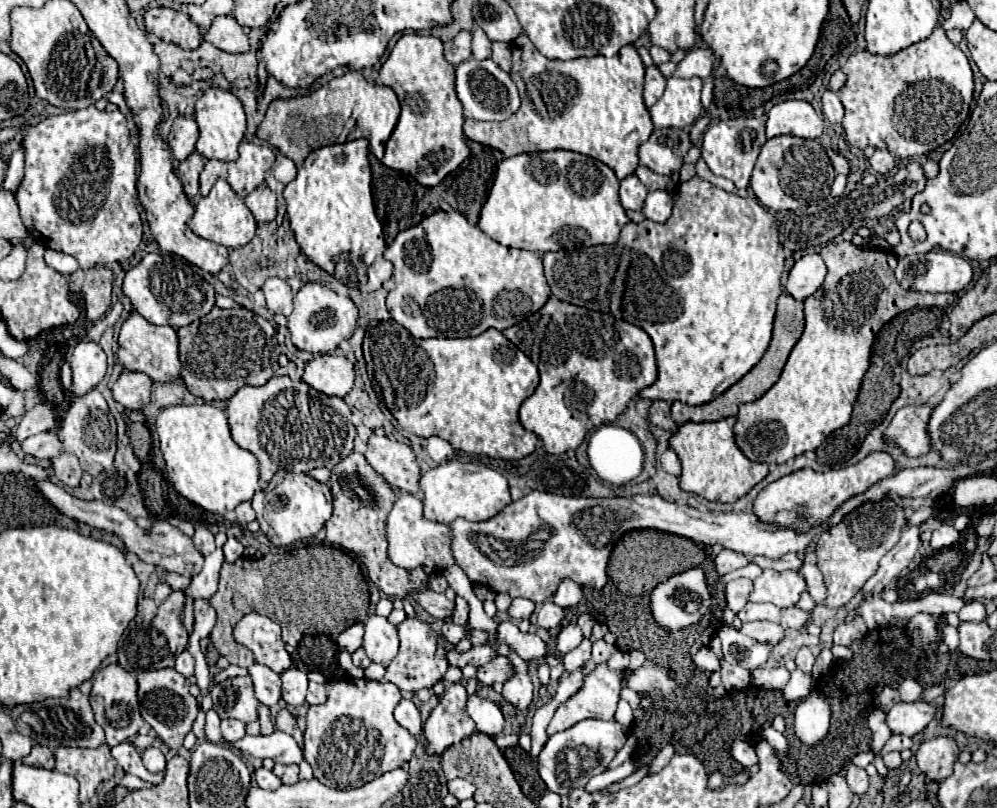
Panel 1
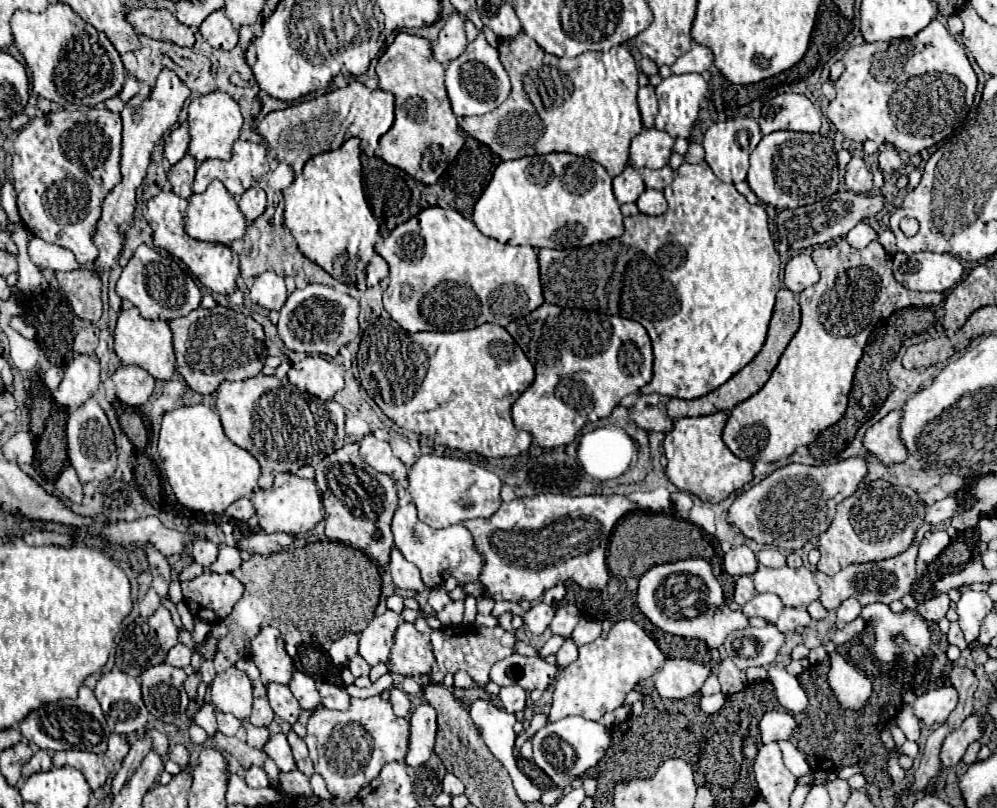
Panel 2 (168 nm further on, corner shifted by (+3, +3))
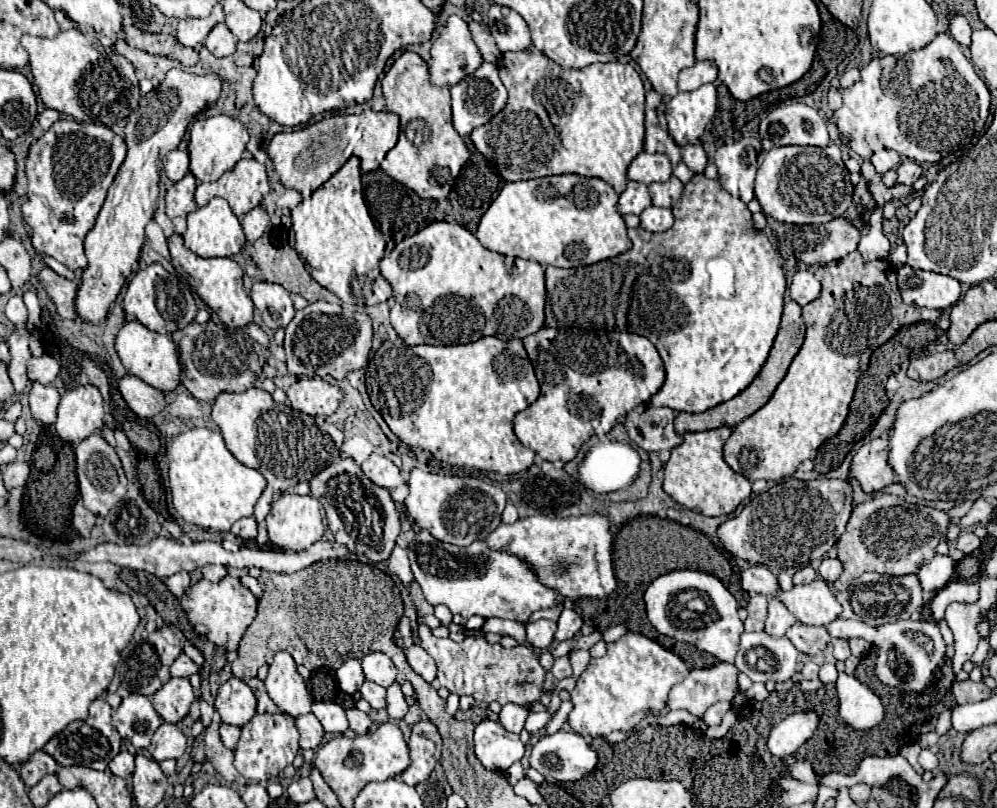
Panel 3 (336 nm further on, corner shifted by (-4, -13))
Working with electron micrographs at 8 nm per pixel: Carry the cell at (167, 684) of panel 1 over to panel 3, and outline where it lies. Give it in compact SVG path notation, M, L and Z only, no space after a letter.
M170 678L154 696L152 704L160 718L168 724L178 724L186 718L192 702L196 700L194 688L188 678Z

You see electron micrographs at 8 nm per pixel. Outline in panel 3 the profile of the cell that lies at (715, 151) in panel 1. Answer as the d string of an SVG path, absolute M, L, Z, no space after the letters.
M742 138L734 144L724 144L714 154L714 164L718 168L718 182L742 202L754 198L754 176L758 170L758 150L760 140Z

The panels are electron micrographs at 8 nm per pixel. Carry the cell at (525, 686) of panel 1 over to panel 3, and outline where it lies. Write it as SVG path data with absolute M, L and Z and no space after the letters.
M506 704L506 706L502 706L502 712L500 712L500 724L510 732L520 734L528 714L530 714L530 710L522 708L520 704Z

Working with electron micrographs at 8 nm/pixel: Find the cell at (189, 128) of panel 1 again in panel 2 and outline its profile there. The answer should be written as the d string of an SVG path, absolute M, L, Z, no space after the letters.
M181 124L165 136L165 158L171 164L177 164L187 154L187 146L189 146L189 130L185 124Z

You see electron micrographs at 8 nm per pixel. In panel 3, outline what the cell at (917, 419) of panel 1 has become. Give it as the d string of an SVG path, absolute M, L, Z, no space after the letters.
M880 436L866 442L852 460L850 474L860 482L862 490L872 494L894 482L894 468L888 462L890 436Z

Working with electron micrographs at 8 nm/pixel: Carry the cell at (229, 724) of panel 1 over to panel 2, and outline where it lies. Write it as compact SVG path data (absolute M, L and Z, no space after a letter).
M215 712L215 716L217 716L217 730L225 736L235 736L235 732L241 728L241 722L231 714Z

